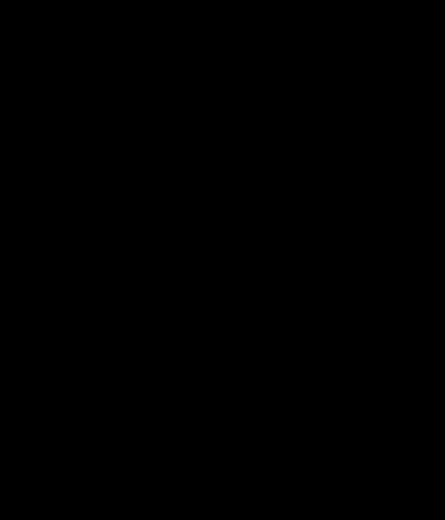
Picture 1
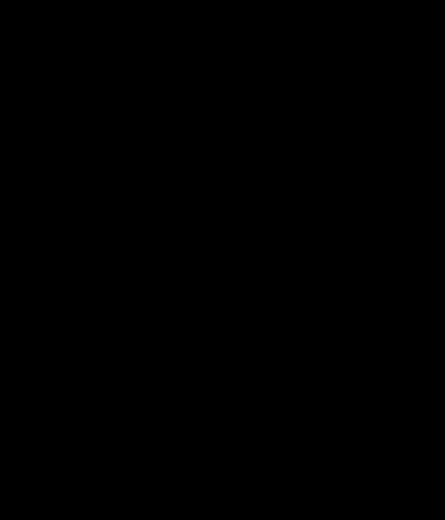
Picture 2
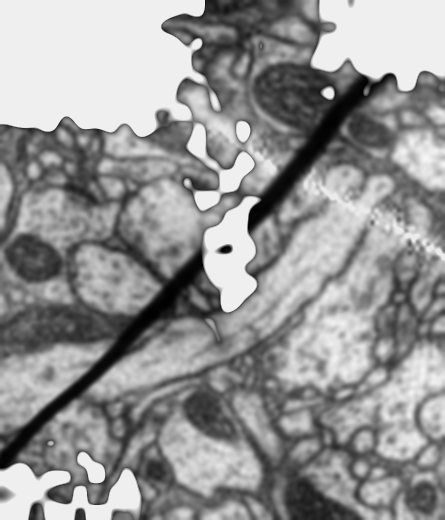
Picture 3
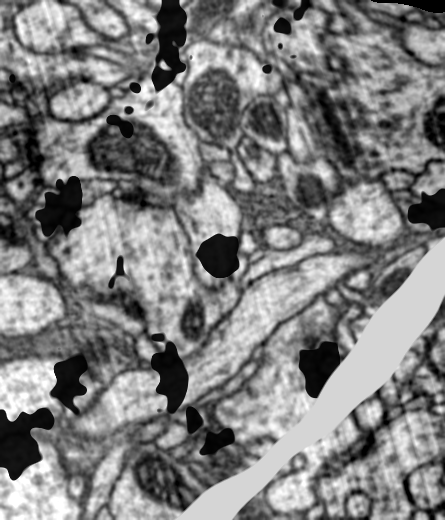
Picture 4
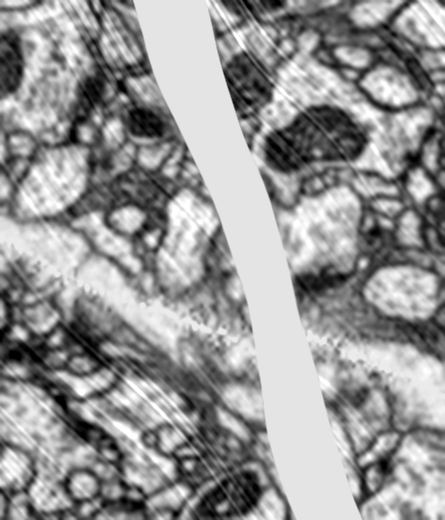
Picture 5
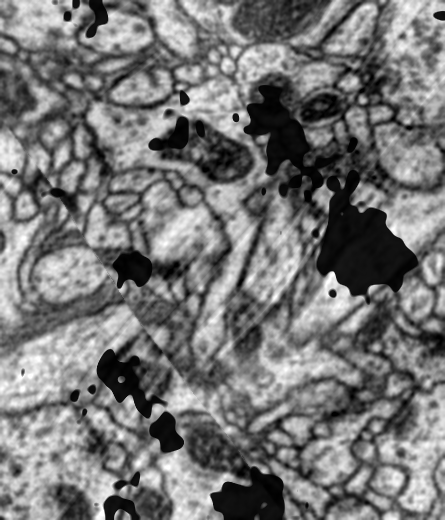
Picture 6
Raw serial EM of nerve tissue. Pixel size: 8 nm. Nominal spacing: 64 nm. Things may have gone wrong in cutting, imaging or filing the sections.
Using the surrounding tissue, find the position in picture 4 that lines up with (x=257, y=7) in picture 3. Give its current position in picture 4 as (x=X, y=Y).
(x=194, y=20)

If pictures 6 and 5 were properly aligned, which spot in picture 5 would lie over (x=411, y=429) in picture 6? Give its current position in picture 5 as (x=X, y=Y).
(x=55, y=430)

